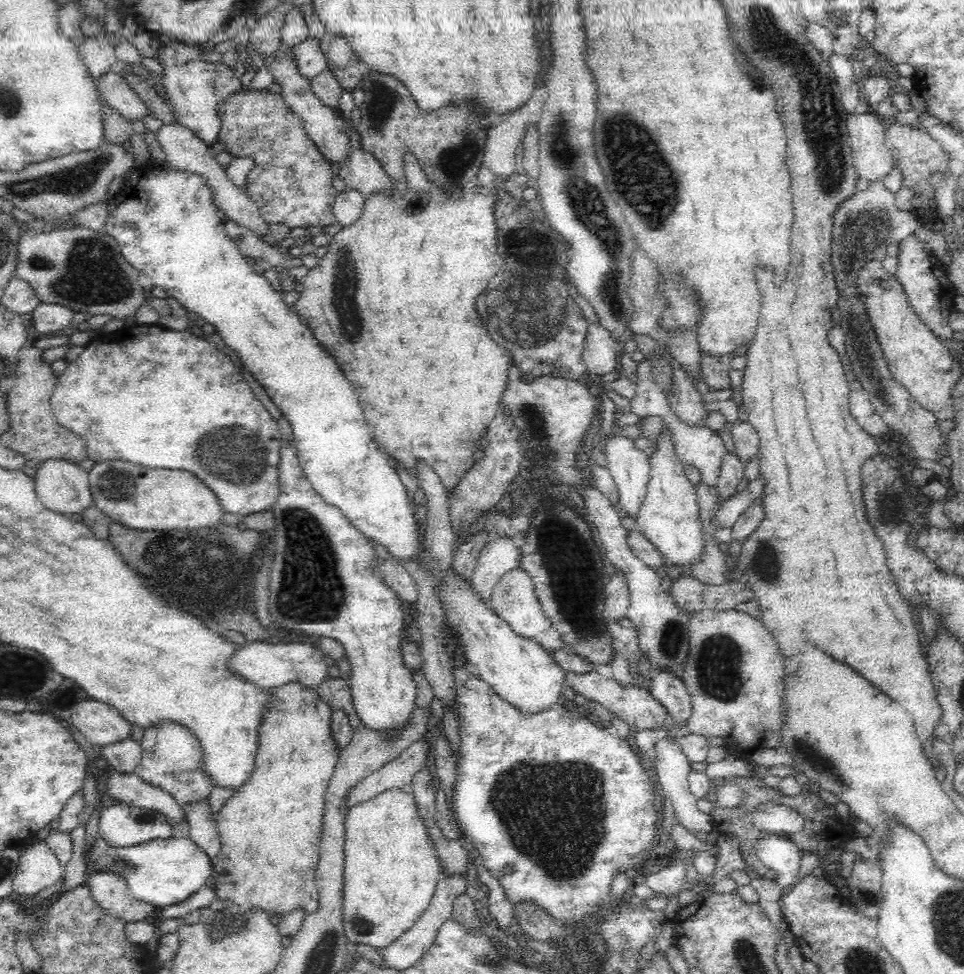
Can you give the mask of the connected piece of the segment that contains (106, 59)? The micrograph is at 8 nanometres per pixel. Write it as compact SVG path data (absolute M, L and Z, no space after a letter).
M100 38L87 39L78 49L82 62L96 82L112 70L112 66L118 61L109 43L103 42Z

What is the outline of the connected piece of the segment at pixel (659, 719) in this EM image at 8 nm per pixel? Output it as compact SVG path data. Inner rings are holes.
M596 671L584 674L566 672L565 682L567 686L574 689L574 692L584 696L590 702L597 702L611 712L611 714L626 722L631 730L631 734L643 730L658 730L662 728L666 718L668 718L666 709L658 703L658 699L653 697L650 692L634 688L632 685L630 688L623 688L613 678L604 678Z

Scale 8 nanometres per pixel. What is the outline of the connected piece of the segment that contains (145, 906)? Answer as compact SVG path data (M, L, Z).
M98 870L86 878L85 887L90 890L90 897L99 907L116 918L126 922L143 920L154 916L157 907L143 900L130 897L126 881L119 874L109 870Z

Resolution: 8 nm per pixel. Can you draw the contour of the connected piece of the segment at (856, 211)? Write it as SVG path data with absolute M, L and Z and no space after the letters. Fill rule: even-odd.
M882 181L870 183L866 190L854 192L850 198L835 209L832 215L832 244L830 244L830 262L838 288L837 323L845 334L845 351L851 360L851 367L857 374L863 389L868 394L875 412L882 421L900 436L905 436L922 460L938 460L944 452L944 436L936 428L936 418L920 406L914 397L892 376L883 350L879 345L875 330L867 316L865 301L857 290L860 272L872 260L882 261L886 249L891 244L898 244L914 233L922 221L913 212L901 211L896 207L895 194L884 187Z

